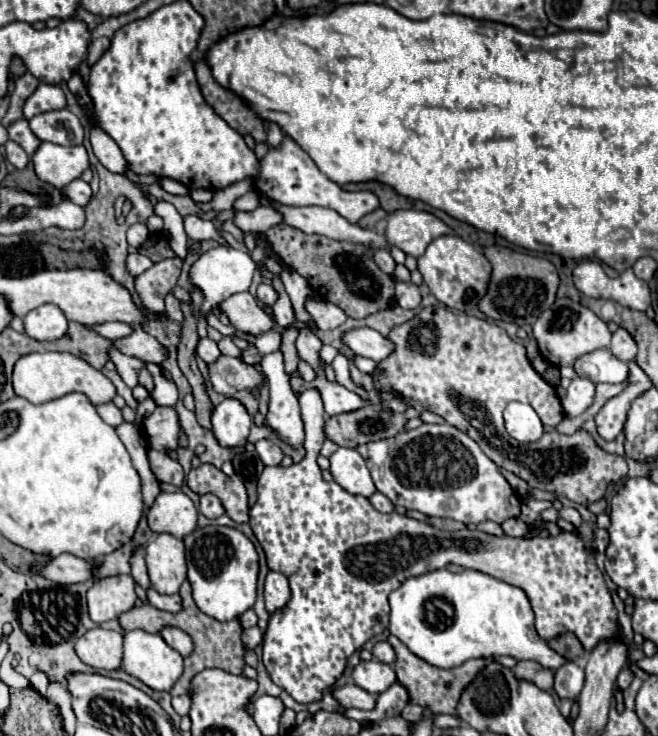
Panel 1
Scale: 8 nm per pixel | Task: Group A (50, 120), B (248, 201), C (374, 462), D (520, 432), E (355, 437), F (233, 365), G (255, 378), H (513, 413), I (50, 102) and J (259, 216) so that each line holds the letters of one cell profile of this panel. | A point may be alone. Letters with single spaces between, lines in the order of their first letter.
A
B
C
D H
E
F G
I
J

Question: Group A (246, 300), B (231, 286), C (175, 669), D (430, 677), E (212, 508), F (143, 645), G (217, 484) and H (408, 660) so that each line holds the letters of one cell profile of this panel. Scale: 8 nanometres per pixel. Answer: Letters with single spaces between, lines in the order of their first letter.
A
B
C F
D H
E
G

